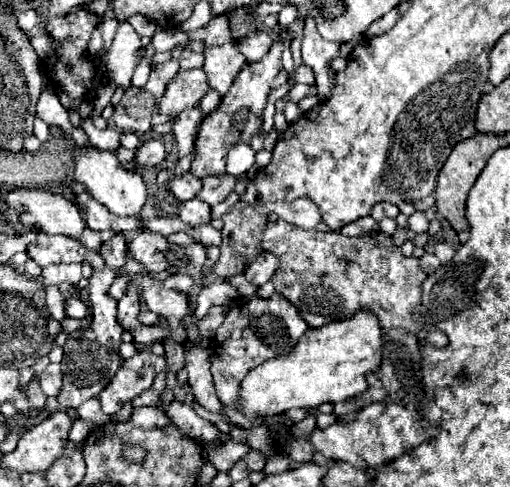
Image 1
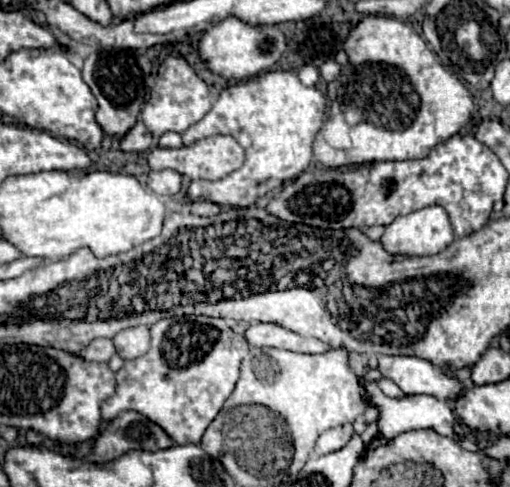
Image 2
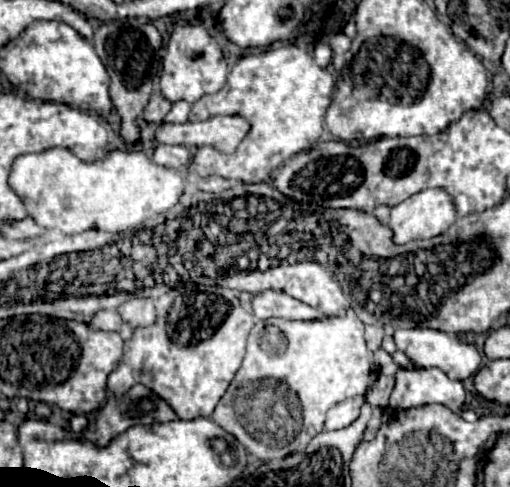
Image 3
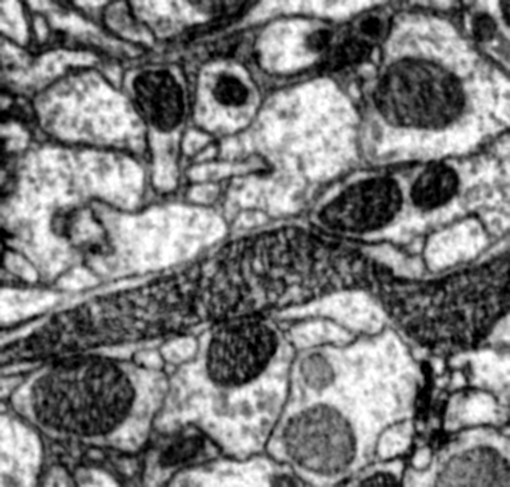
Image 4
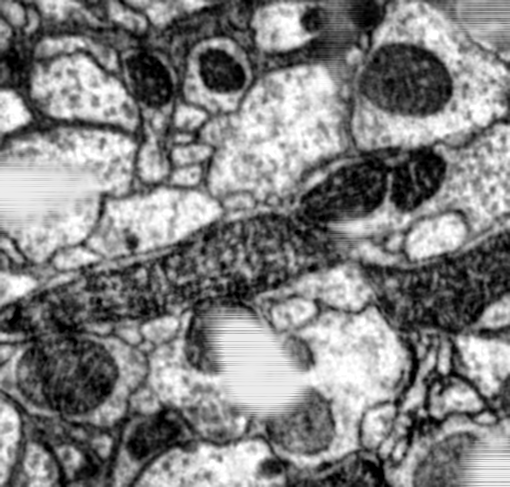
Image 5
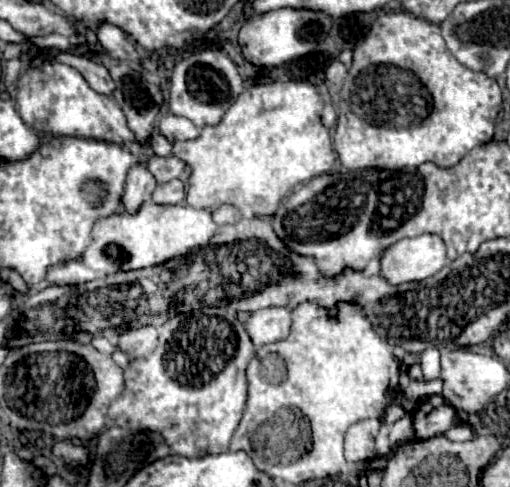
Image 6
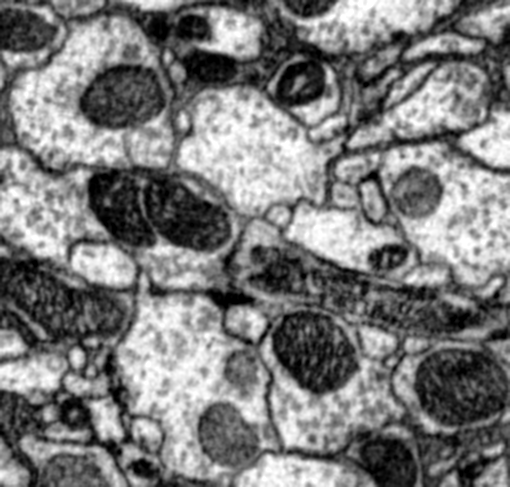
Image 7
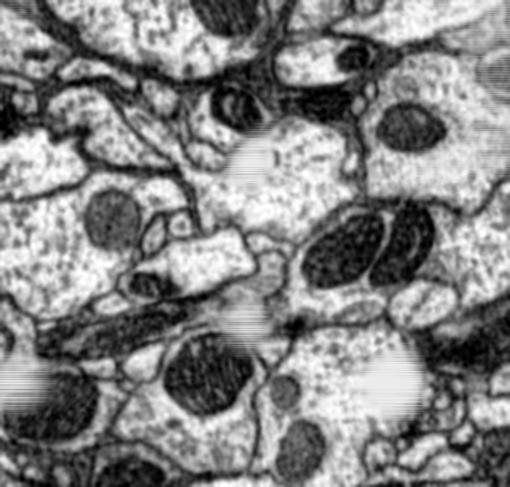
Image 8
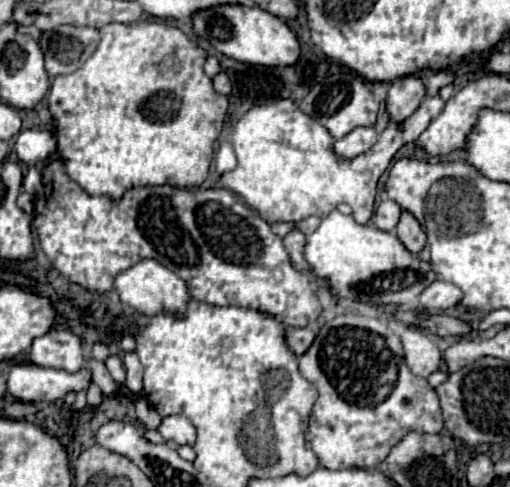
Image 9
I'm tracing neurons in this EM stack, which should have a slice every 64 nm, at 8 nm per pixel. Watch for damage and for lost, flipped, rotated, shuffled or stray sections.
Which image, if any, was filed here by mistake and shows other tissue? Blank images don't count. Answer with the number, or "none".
1

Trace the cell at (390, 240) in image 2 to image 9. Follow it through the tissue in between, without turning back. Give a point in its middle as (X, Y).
(148, 288)

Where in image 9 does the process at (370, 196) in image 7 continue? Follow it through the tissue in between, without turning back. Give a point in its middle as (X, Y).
(408, 231)

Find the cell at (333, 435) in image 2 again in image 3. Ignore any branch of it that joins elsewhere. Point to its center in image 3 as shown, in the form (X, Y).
(344, 415)

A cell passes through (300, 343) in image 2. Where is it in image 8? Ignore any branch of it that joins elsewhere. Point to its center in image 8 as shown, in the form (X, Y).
(269, 350)

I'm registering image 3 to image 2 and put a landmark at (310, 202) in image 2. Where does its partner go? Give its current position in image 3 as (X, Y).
(322, 176)

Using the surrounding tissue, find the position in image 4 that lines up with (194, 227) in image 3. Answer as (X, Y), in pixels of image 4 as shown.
(236, 261)

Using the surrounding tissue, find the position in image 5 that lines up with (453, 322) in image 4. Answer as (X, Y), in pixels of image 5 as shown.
(438, 309)

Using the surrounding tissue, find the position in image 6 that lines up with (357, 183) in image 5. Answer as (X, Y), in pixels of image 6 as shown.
(342, 199)

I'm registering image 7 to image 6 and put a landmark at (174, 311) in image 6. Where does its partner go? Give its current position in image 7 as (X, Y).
(335, 311)

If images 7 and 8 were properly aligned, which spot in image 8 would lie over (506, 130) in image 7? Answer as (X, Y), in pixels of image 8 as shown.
(29, 154)

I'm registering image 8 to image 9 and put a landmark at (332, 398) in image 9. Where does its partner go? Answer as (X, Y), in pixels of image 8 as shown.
(232, 405)

